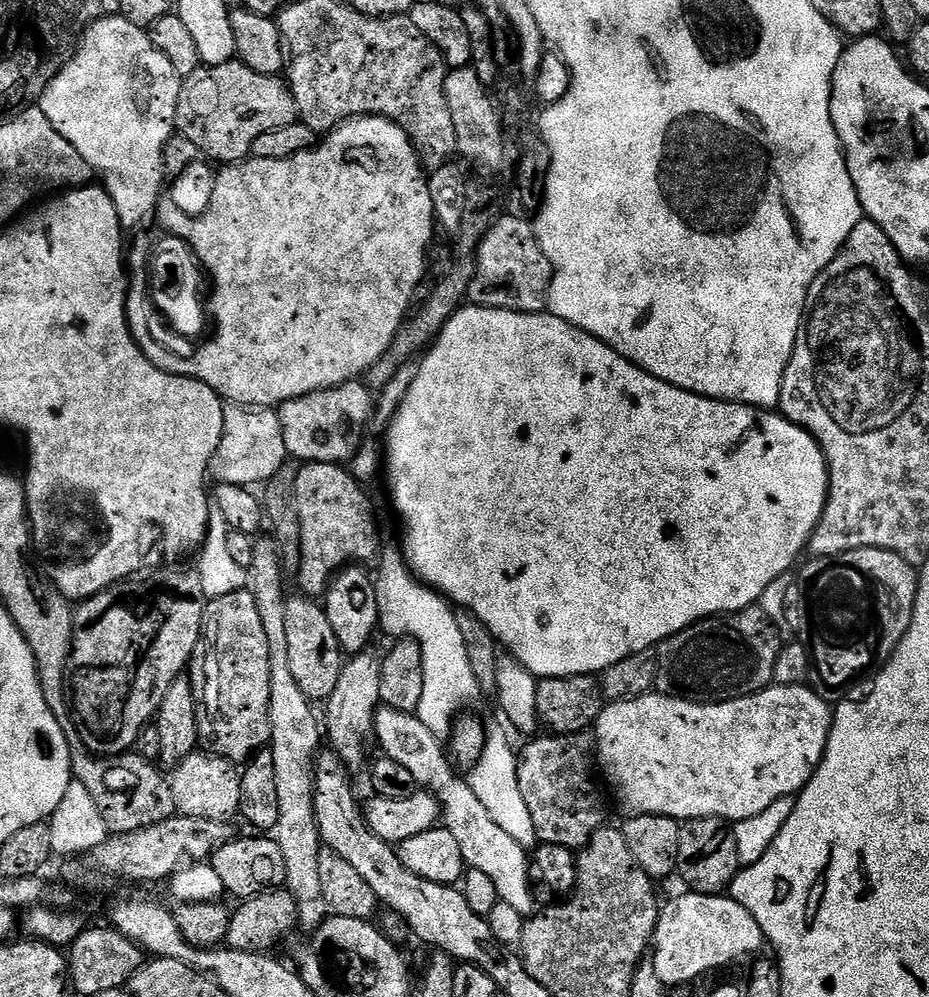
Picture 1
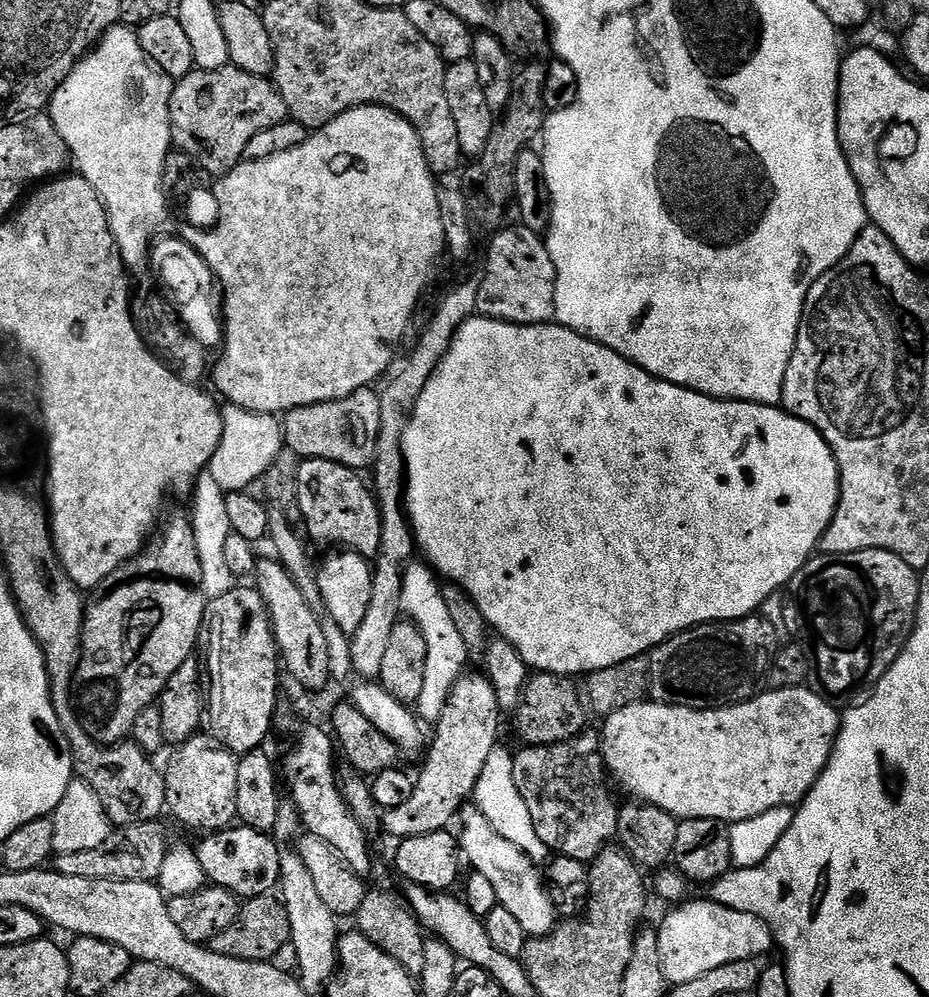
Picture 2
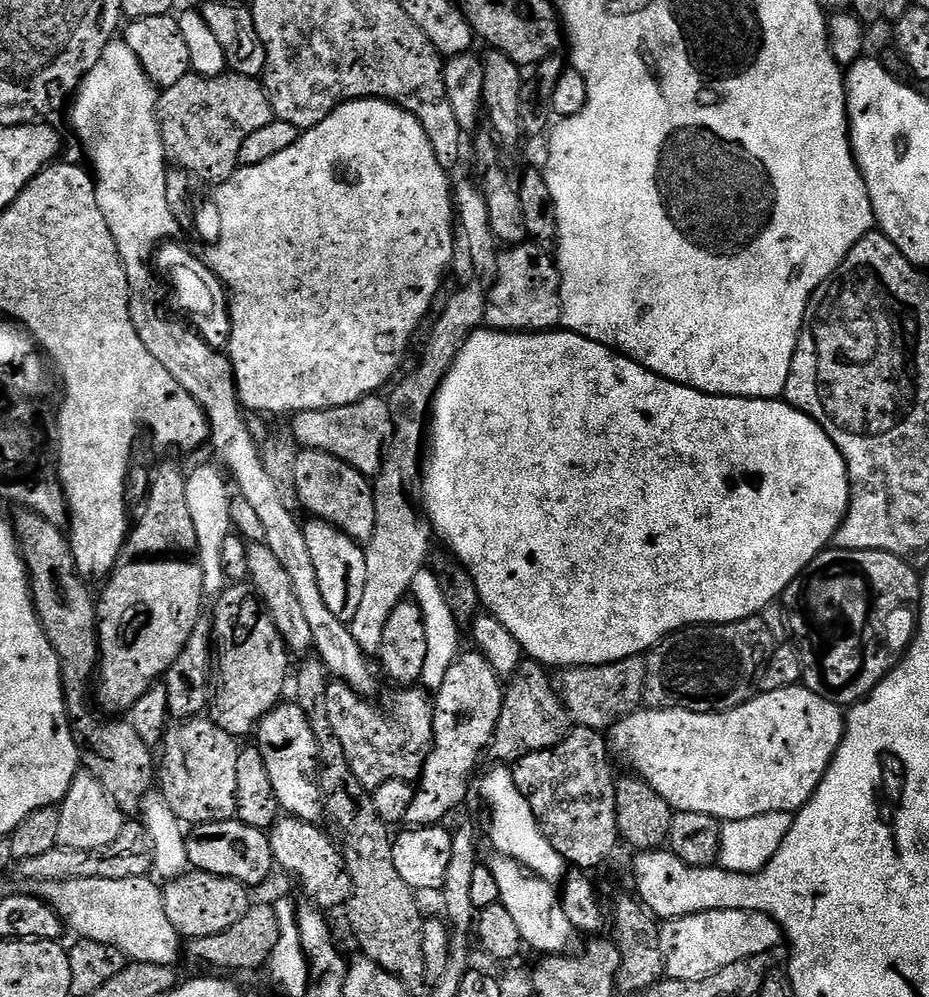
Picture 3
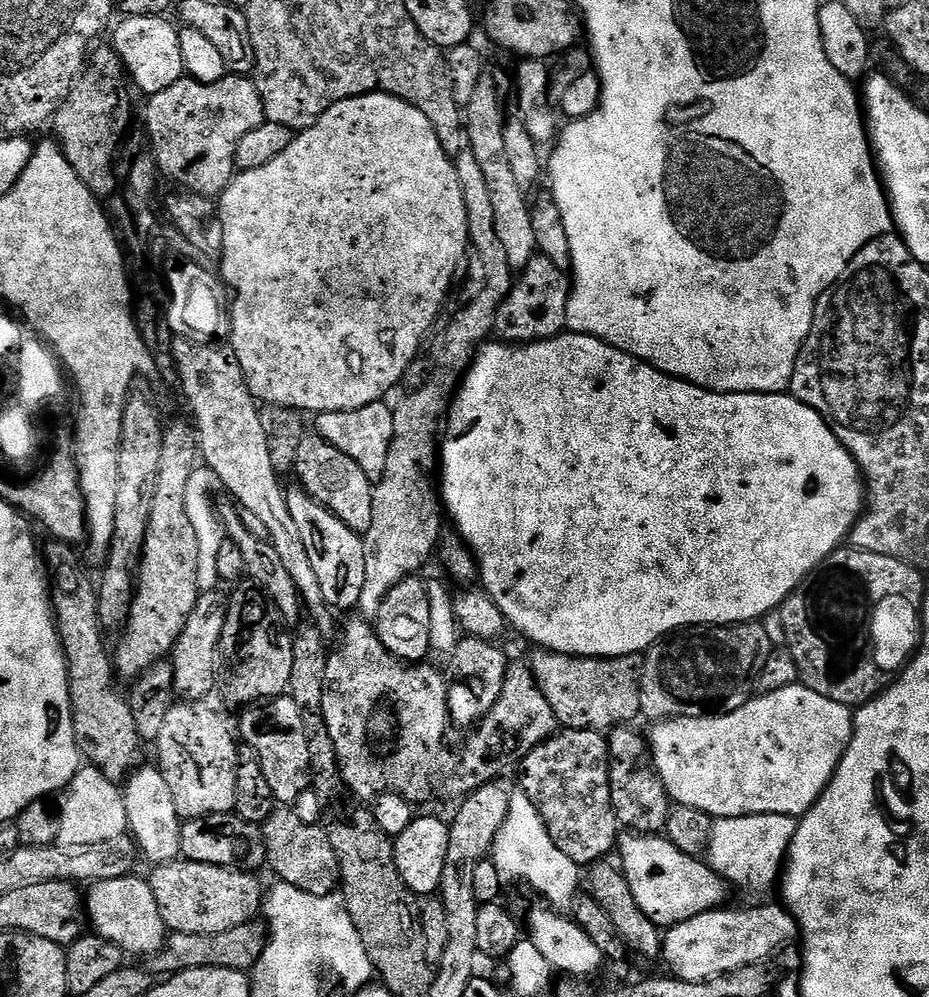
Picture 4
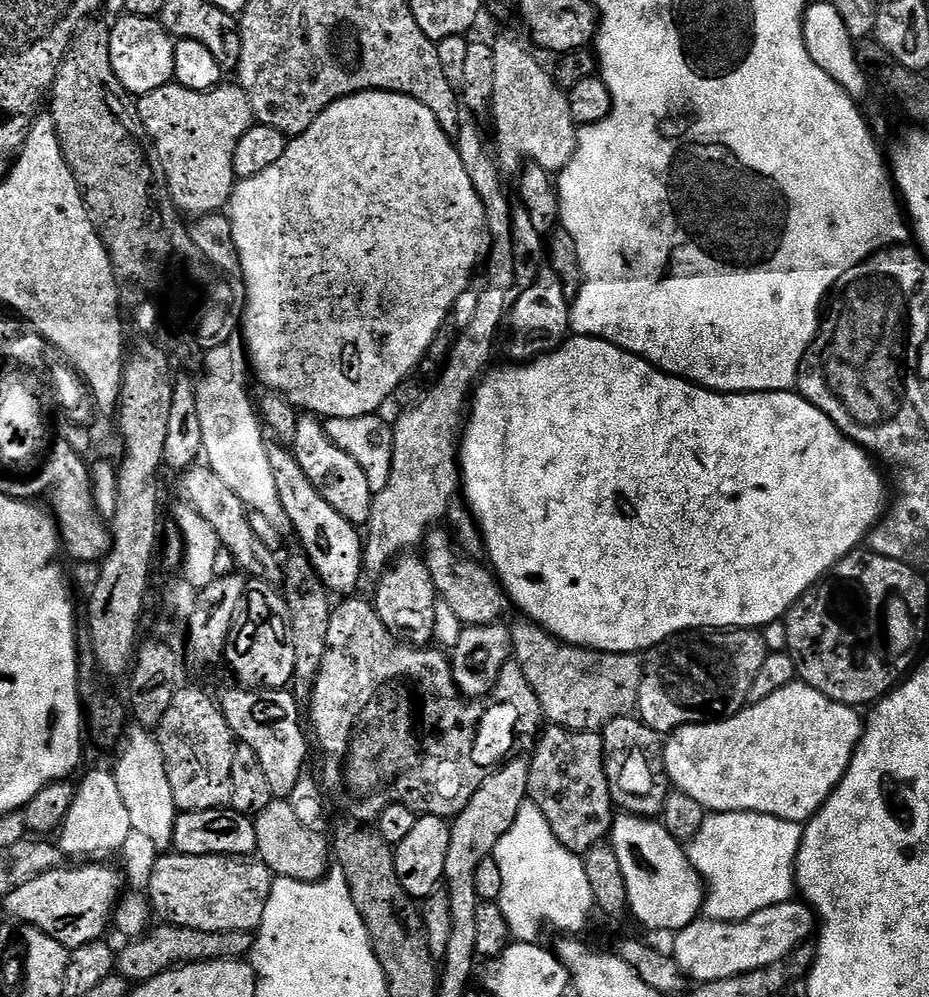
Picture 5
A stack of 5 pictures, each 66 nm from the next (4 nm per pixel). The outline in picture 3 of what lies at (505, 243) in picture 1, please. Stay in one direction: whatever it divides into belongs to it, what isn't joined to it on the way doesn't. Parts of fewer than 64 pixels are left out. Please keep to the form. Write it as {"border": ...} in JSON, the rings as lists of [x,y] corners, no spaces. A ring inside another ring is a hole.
{"border":[[[535,242],[505,247],[500,252],[497,280],[488,295],[483,323],[497,332],[547,332],[562,321],[560,270],[553,253]]]}

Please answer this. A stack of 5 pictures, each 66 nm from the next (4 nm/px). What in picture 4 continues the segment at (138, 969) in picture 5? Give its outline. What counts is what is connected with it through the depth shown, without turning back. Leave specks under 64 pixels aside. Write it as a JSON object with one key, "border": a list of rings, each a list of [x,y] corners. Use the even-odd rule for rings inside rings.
{"border":[[[259,919],[248,924],[235,926],[218,934],[188,934],[173,932],[165,939],[159,952],[147,957],[146,967],[153,974],[175,974],[185,968],[225,968],[251,973],[252,968],[262,958],[268,945],[268,925]]]}

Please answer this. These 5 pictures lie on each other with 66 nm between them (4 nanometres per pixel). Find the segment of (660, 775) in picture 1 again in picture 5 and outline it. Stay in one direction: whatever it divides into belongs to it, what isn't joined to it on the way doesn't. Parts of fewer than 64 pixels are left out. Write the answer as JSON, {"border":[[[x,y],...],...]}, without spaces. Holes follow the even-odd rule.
{"border":[[[797,682],[778,690],[778,694],[770,694],[770,698],[749,703],[741,712],[734,714],[729,720],[713,720],[711,724],[684,724],[676,729],[663,741],[664,749],[664,769],[668,775],[671,787],[677,792],[686,794],[694,798],[709,813],[714,812],[757,812],[766,814],[774,818],[792,820],[798,825],[812,819],[819,812],[823,804],[828,801],[830,794],[842,782],[846,770],[852,761],[852,755],[856,753],[856,748],[860,744],[860,733],[862,731],[862,716],[859,716],[857,709],[850,704],[839,704],[826,694],[814,690],[811,686],[803,682]]]}

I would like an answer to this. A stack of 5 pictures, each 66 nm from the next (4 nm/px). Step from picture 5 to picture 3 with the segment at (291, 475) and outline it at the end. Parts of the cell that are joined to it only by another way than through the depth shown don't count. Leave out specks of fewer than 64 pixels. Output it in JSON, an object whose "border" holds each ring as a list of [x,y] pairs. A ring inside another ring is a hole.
{"border":[[[308,518],[303,521],[302,527],[306,546],[310,549],[310,558],[314,562],[314,574],[318,574],[318,590],[322,590],[322,598],[326,598],[326,606],[333,612],[334,618],[351,625],[366,590],[366,558],[363,547],[325,520]]]}

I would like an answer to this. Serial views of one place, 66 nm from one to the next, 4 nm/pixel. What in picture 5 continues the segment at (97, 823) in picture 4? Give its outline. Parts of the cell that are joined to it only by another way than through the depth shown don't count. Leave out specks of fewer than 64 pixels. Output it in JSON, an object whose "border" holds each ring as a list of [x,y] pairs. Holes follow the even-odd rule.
{"border":[[[96,768],[76,784],[74,806],[70,806],[70,814],[66,814],[64,825],[58,830],[58,843],[67,857],[96,858],[99,852],[119,853],[132,830],[130,813],[118,790],[115,775],[109,769],[107,772],[104,768]]]}

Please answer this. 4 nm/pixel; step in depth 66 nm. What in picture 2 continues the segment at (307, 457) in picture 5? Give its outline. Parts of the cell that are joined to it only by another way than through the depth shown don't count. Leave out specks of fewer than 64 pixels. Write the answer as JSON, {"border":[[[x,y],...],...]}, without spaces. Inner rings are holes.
{"border":[[[326,458],[301,459],[298,466],[298,507],[301,510],[302,528],[307,539],[316,544],[343,546],[365,558],[380,554],[382,544],[382,518],[373,489],[359,471],[347,468]]]}

